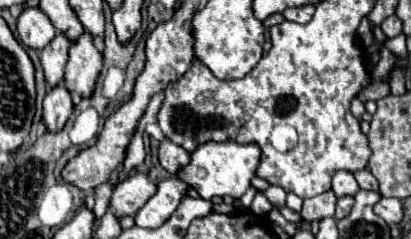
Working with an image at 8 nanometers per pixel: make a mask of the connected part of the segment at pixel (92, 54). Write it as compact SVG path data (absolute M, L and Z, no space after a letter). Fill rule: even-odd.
M83 32L69 48L69 62L65 66L65 86L79 96L91 96L95 80L103 66L103 54L95 46L95 38Z

